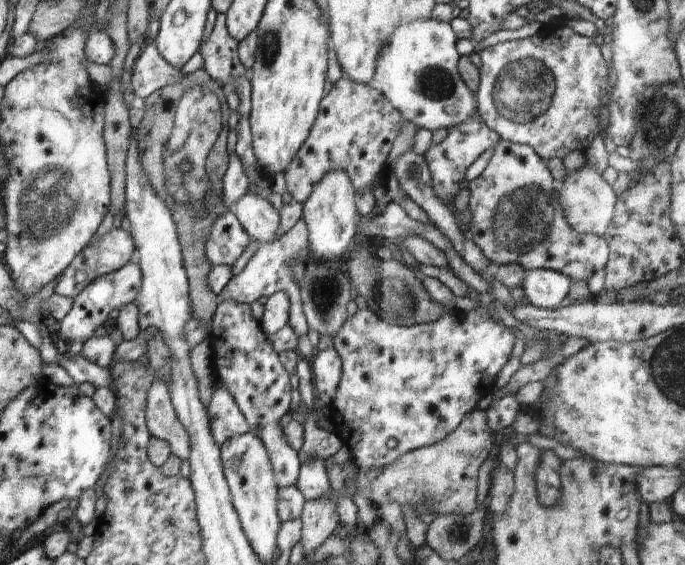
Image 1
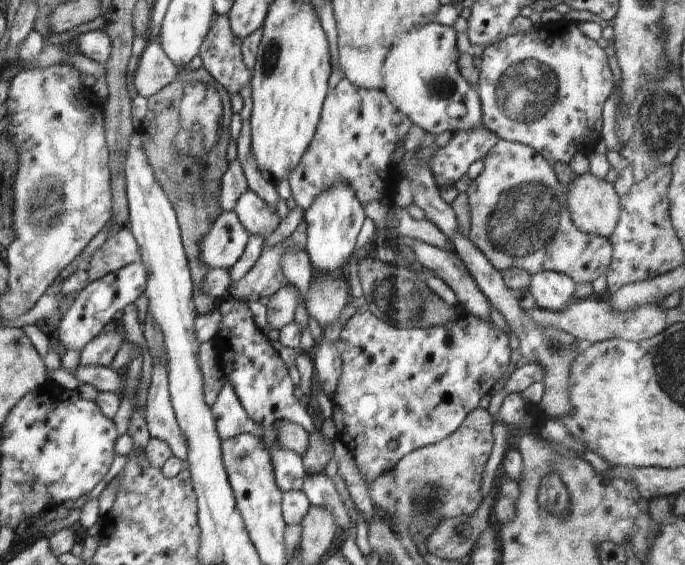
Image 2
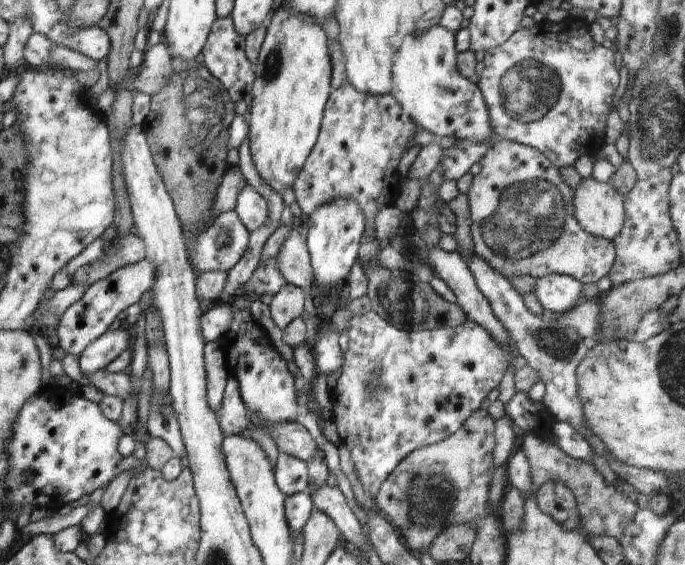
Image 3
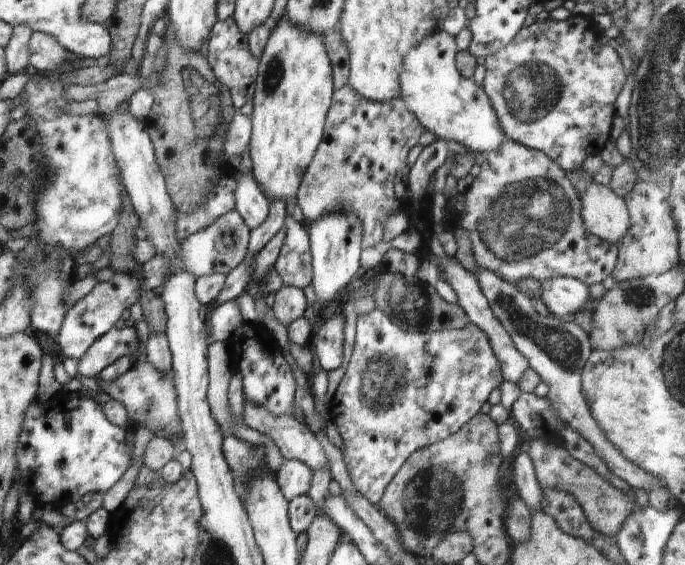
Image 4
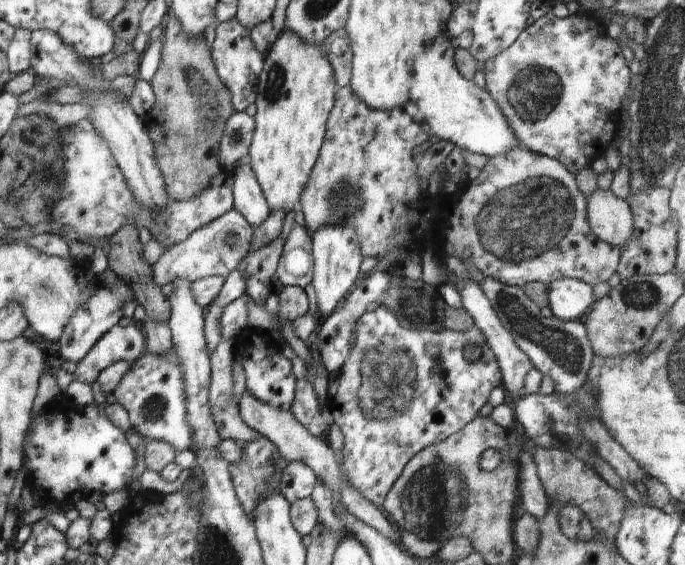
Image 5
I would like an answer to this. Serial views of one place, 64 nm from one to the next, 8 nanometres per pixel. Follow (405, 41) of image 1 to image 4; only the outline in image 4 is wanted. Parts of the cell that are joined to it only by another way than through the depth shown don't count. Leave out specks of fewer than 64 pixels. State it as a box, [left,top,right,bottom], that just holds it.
[399,28,506,154]

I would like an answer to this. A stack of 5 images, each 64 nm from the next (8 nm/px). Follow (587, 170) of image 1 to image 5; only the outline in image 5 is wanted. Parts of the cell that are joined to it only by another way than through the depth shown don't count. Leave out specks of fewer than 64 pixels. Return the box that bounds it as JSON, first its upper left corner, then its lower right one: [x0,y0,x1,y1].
[587,186,633,247]

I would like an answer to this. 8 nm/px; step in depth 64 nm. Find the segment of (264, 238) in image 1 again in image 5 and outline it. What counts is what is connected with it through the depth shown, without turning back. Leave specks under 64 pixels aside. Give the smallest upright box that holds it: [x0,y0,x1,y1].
[233,160,270,229]

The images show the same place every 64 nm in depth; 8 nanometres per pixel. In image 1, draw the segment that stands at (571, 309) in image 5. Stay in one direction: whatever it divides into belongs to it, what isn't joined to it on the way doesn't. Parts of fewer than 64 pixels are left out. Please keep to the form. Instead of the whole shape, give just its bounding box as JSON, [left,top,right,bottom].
[520,269,570,310]

